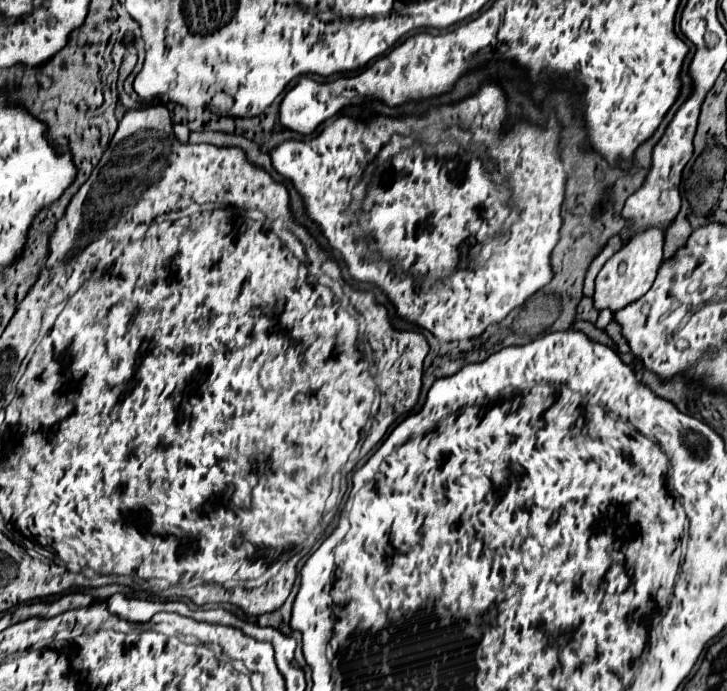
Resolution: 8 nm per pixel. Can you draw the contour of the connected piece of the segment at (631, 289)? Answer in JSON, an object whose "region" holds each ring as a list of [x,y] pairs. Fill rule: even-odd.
{"region":[[[647,230],[637,234],[627,246],[623,246],[613,258],[605,262],[601,268],[597,280],[595,280],[595,296],[593,296],[593,306],[601,312],[609,308],[613,314],[633,300],[639,300],[645,296],[645,292],[651,288],[657,270],[663,260],[663,232],[661,230]]]}

